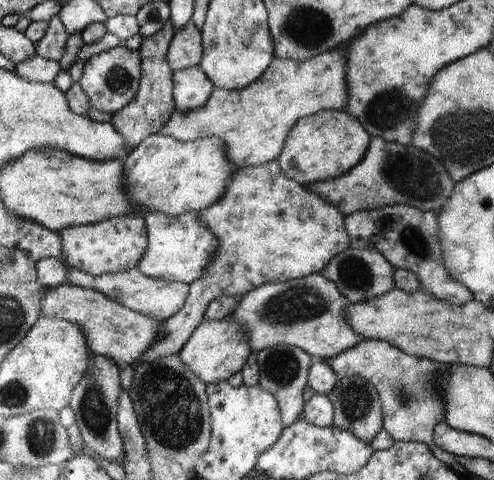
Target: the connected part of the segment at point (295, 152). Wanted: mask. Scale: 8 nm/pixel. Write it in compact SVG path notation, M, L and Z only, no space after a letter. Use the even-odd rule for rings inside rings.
M325 110L304 119L298 119L296 126L289 132L289 136L284 142L281 156L277 161L278 164L281 164L287 177L297 181L298 184L308 186L322 182L322 180L330 180L342 176L345 172L352 171L357 164L361 163L365 155L368 154L371 142L372 137L369 135L369 132L366 132L361 121L356 120L356 118L343 110Z

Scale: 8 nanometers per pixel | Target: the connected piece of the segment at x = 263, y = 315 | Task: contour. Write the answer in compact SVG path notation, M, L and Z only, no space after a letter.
M320 272L254 288L238 299L236 308L229 315L245 328L254 353L282 343L301 348L312 358L329 360L362 343L364 339L350 328L346 316L350 303L334 281L328 280Z

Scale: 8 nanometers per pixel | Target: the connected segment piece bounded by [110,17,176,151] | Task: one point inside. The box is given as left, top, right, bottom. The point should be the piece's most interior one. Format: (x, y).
(154, 105)

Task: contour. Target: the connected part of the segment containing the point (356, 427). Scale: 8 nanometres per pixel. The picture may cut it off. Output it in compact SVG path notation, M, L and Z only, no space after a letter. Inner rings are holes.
M363 376L339 378L337 386L327 396L334 406L334 425L353 433L355 437L371 444L384 427L384 412L381 397L375 385Z

